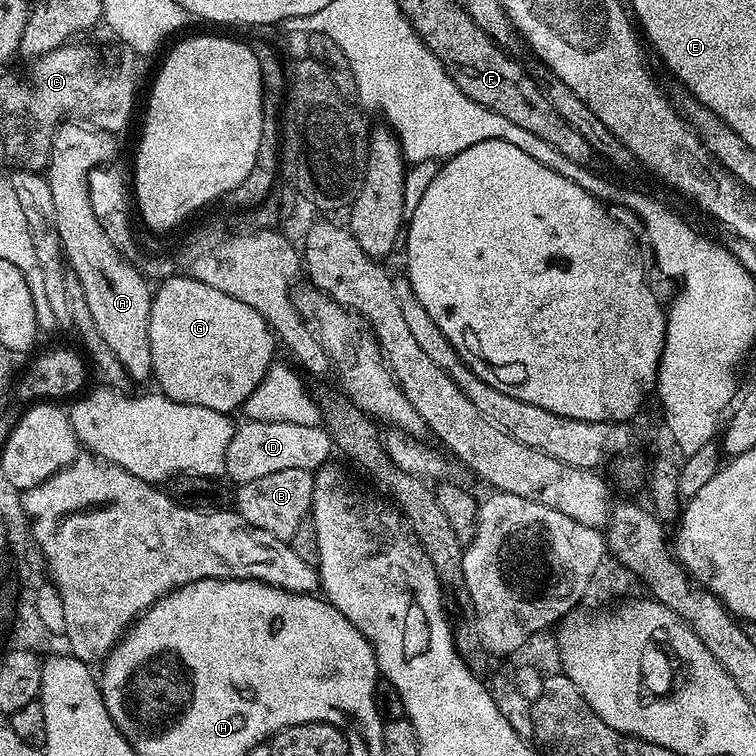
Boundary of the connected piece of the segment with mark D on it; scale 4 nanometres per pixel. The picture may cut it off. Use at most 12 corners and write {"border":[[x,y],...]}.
{"border":[[248,420],[226,446],[233,485],[278,470],[315,473],[332,436],[320,424]]}

